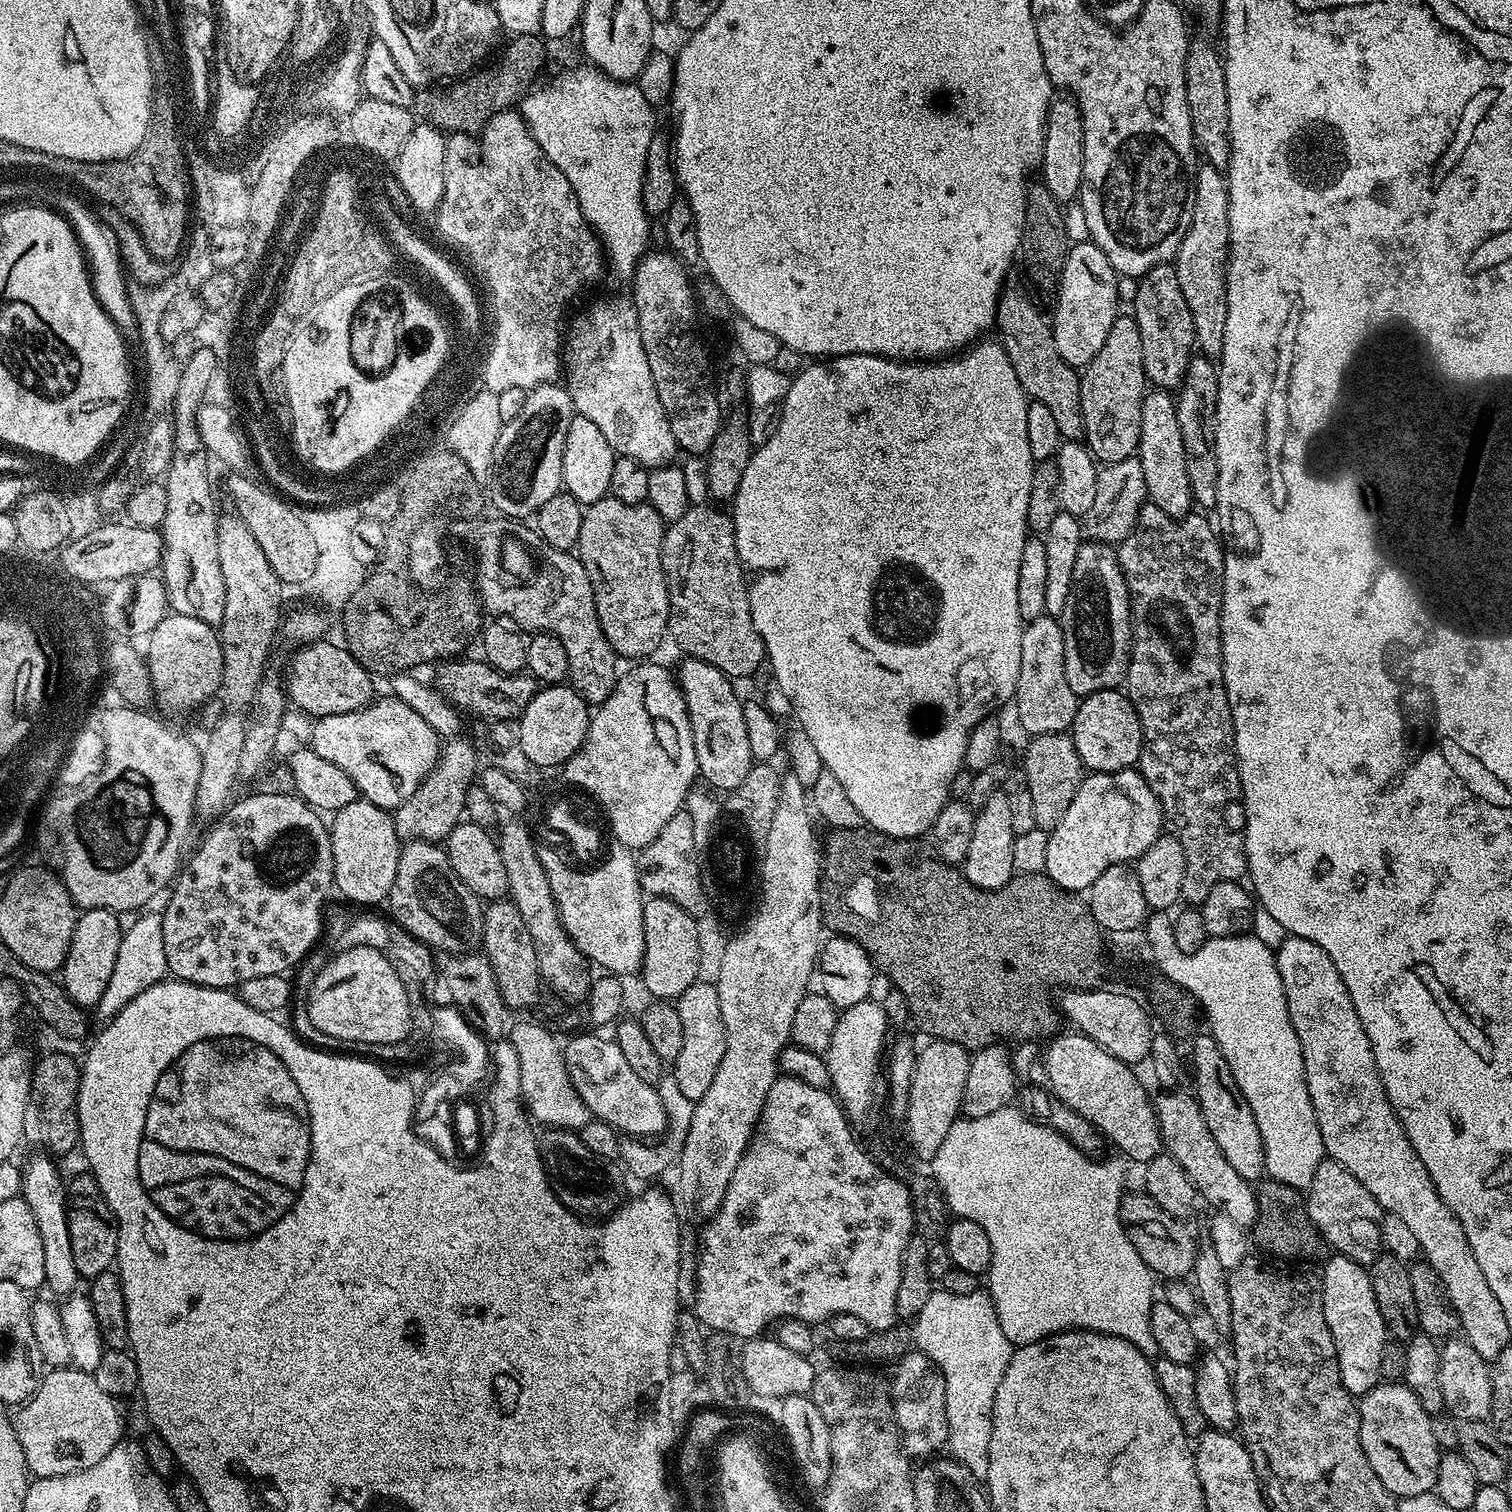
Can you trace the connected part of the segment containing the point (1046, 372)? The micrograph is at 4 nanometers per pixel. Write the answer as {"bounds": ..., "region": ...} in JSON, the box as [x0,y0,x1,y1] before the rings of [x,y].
{"bounds":[995,284,1084,441],"region":[[[1010,284],[1001,291],[999,306],[996,307],[995,327],[1002,336],[1000,343],[1014,366],[1025,395],[1049,407],[1063,439],[1079,441],[1084,434],[1080,376],[1077,369],[1072,368],[1059,354],[1047,315],[1042,314],[1024,289]]]}

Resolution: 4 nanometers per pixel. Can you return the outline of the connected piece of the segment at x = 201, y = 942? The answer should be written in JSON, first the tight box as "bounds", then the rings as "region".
{"bounds":[161,791,334,990],"region":[[[253,791],[253,796],[245,800],[237,799],[223,816],[215,821],[216,824],[208,832],[208,837],[200,844],[200,849],[183,865],[174,887],[168,905],[162,909],[161,924],[165,943],[166,962],[168,971],[177,980],[188,984],[197,984],[203,988],[223,988],[225,990],[239,989],[241,984],[250,982],[250,978],[266,978],[267,976],[283,976],[291,973],[291,968],[311,950],[319,938],[320,932],[326,928],[326,911],[324,903],[328,900],[328,891],[334,888],[334,850],[332,849],[332,834],[325,817],[316,809],[305,804],[299,796],[293,794],[266,794]]]}

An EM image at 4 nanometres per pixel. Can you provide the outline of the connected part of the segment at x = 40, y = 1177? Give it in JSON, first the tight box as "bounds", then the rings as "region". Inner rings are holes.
{"bounds":[20,1154,82,1298],"region":[[[32,1154],[22,1164],[20,1178],[20,1196],[30,1206],[30,1214],[34,1214],[34,1222],[38,1222],[38,1234],[42,1237],[44,1259],[44,1284],[53,1292],[53,1297],[68,1298],[77,1291],[76,1283],[82,1278],[74,1266],[74,1254],[70,1247],[70,1226],[68,1225],[68,1197],[66,1184],[60,1181],[60,1172],[56,1169],[57,1161],[48,1154]],[[56,1295],[56,1296],[55,1296]]]}

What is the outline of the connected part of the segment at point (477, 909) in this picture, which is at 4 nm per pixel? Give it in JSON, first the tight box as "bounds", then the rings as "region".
{"bounds":[386,840,484,954],"region":[[[409,840],[401,847],[398,874],[394,874],[394,886],[388,895],[386,908],[389,908],[387,911],[391,919],[399,927],[437,953],[467,954],[481,947],[484,938],[482,901],[460,881],[458,874],[454,874],[448,853],[439,843],[431,840]]]}

